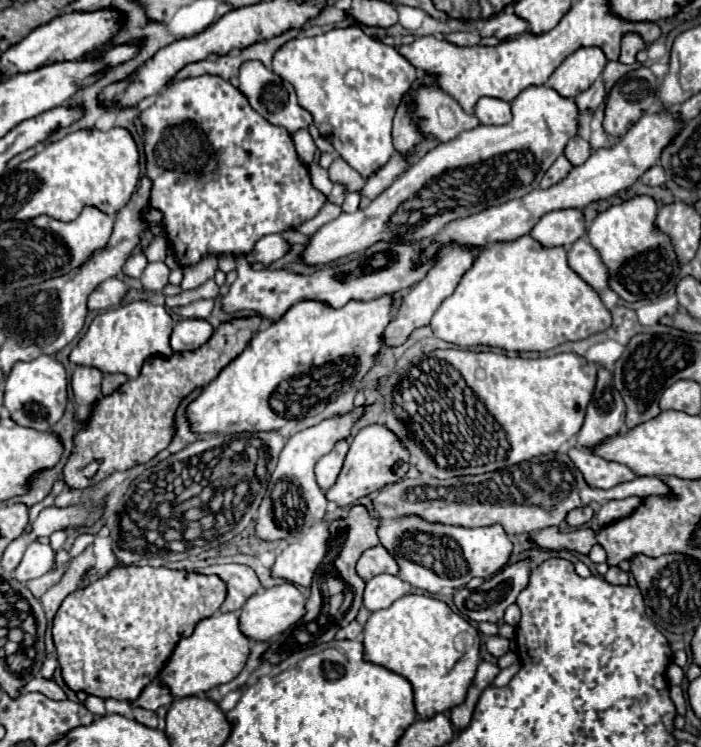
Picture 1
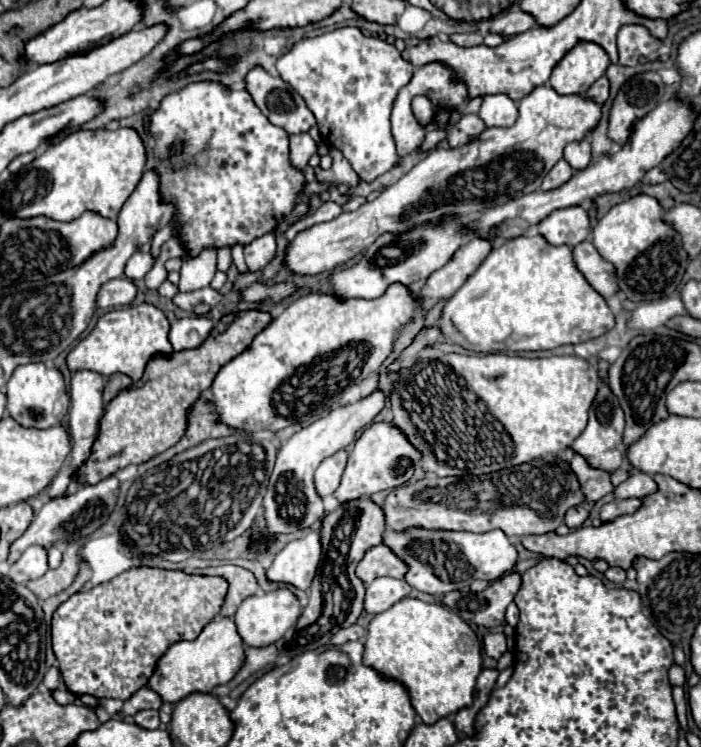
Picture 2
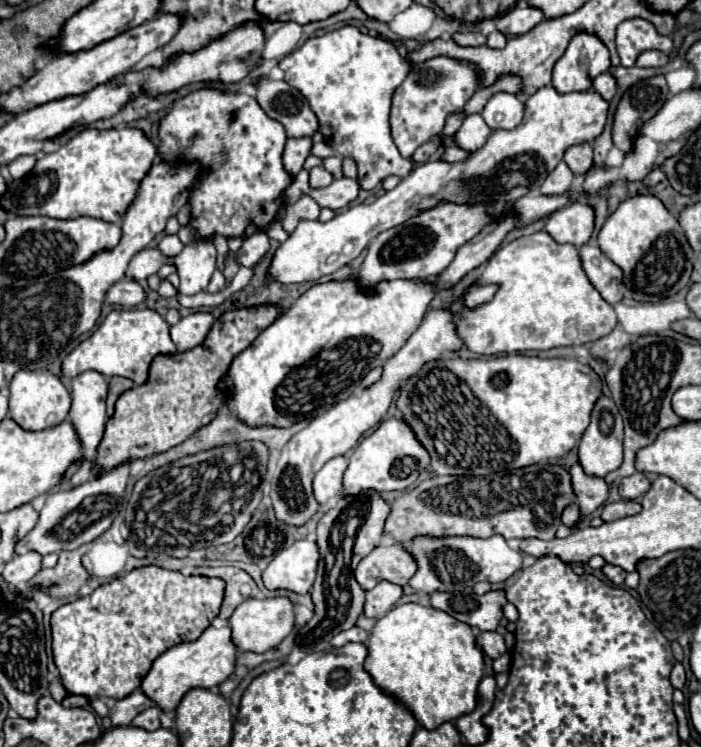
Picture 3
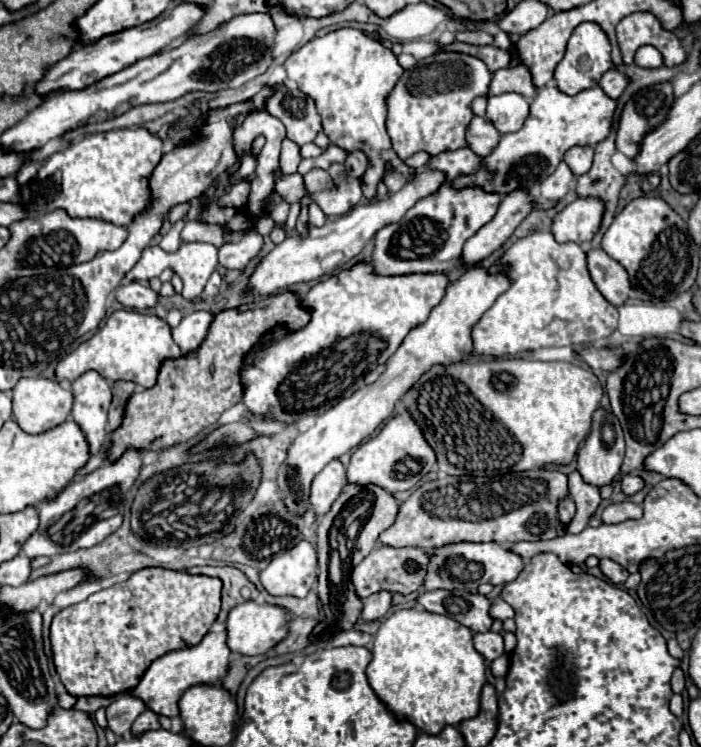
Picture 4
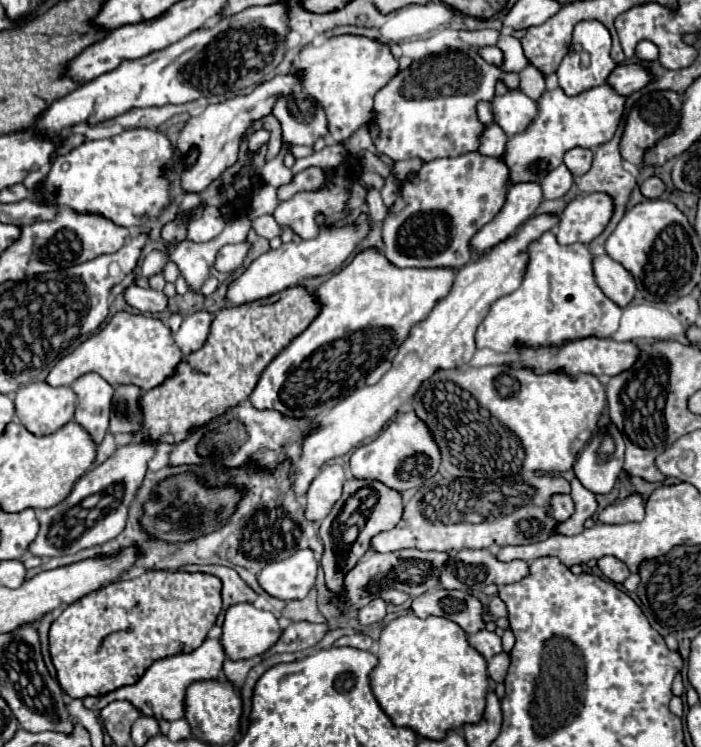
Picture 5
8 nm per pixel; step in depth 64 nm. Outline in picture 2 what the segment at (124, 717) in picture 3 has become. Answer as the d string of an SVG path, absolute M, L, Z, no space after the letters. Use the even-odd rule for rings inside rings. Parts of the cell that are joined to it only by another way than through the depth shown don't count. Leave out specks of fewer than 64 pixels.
M144 686L144 688L140 688L130 700L124 702L122 714L124 714L124 716L134 716L138 710L144 710L144 708L158 710L162 704L164 704L164 700L162 700L152 688Z

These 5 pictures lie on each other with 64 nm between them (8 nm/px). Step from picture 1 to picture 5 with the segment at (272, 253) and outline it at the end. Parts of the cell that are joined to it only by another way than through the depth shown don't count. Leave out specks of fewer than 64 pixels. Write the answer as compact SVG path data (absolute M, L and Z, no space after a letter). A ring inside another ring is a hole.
M240 242L240 244L226 244L220 248L218 258L216 258L216 268L220 272L234 272L242 266L244 258L248 256L252 244L250 242Z

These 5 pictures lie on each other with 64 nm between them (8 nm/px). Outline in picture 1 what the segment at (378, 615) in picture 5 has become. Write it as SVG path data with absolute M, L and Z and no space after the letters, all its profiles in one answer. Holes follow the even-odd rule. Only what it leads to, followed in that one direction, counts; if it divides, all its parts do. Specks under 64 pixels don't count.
M378 574L378 576L374 576L372 580L366 582L364 606L370 612L382 610L382 608L388 608L394 600L398 600L400 596L404 596L408 592L410 592L410 584L406 584L398 576Z

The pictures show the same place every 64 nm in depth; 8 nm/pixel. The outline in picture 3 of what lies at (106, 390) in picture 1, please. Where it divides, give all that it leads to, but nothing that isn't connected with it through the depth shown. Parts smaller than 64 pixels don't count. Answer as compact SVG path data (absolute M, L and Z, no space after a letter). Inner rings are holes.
M122 376L110 378L110 382L108 382L108 398L106 398L106 410L108 410L108 416L112 416L112 412L114 412L114 402L118 400L118 396L120 396L122 392L130 390L132 386L134 386L134 382L128 380L128 378L122 378Z

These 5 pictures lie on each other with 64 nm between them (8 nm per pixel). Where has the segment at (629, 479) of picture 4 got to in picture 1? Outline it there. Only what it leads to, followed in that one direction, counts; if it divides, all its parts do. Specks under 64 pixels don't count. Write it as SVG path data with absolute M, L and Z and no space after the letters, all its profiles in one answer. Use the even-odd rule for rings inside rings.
M552 452L480 476L458 476L438 480L434 476L420 474L418 478L406 478L398 484L388 484L384 490L380 490L378 496L372 500L372 508L380 516L380 520L390 520L402 514L418 514L428 522L442 522L466 528L502 524L508 534L522 534L542 530L548 526L558 526L574 508L588 506L592 502L604 504L608 500L628 496L672 498L674 494L670 492L668 484L658 476L638 476L632 482L618 484L610 490L590 488L584 476L574 466L574 462L568 458L568 454Z

